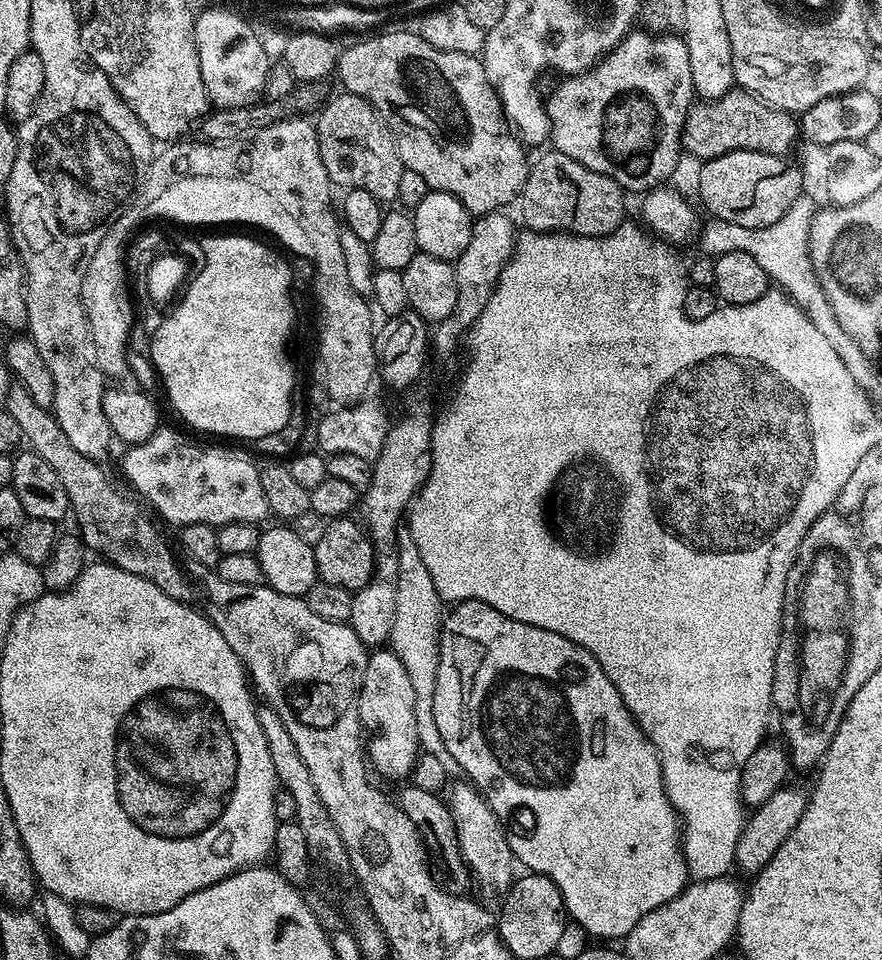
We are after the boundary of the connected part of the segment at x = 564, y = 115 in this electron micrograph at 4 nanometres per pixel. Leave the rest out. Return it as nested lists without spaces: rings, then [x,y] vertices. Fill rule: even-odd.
[[[643,31],[629,32],[587,71],[561,79],[564,81],[546,100],[551,147],[590,170],[598,170],[598,174],[614,178],[621,188],[637,194],[659,188],[671,178],[682,157],[682,141],[696,90],[690,74],[690,50],[684,39],[676,34]]]

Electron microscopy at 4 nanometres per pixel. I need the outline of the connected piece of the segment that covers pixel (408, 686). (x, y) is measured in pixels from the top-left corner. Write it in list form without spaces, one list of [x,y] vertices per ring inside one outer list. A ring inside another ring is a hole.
[[[376,650],[369,655],[366,674],[362,674],[358,714],[368,735],[366,756],[371,767],[392,780],[411,777],[422,752],[414,718],[414,686],[410,683],[410,674],[406,674],[406,666],[390,650]]]

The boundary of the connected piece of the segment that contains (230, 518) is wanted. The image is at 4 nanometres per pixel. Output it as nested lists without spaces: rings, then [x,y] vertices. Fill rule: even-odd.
[[[164,426],[145,444],[131,445],[127,452],[125,476],[175,526],[194,522],[259,525],[270,516],[259,467],[232,448],[211,448]]]

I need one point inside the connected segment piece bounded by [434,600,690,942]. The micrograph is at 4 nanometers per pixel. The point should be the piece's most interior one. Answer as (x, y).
(534, 721)

